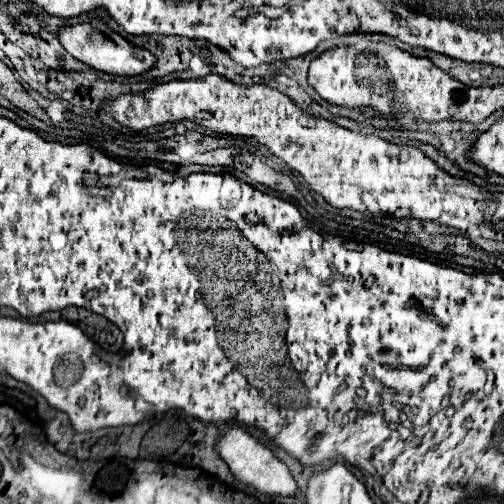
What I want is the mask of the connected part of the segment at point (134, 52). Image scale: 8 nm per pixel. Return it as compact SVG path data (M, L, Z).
M92 22L62 28L62 30L60 30L60 44L64 44L64 48L66 48L76 60L88 64L88 66L94 68L94 70L108 72L108 74L114 74L114 76L138 76L138 74L148 72L148 70L156 64L156 58L154 58L148 50L138 48L138 46L134 46L132 42L124 40L120 34L112 32L104 22L102 22L102 32L98 32L98 26L92 24Z

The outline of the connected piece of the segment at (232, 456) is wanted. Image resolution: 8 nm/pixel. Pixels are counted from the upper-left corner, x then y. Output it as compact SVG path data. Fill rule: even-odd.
M234 426L234 428L228 428L218 440L216 440L216 450L218 454L222 456L222 460L230 466L232 474L244 482L244 484L250 484L254 486L258 492L262 494L282 494L282 496L292 496L298 486L294 482L294 478L290 476L290 470L286 468L284 462L280 462L274 452L262 444L260 440L256 440L254 436L250 436L246 430Z

